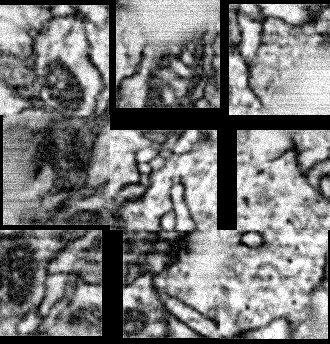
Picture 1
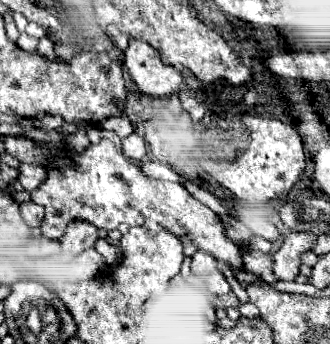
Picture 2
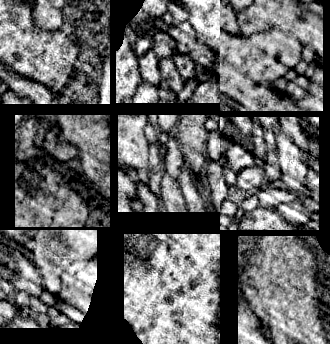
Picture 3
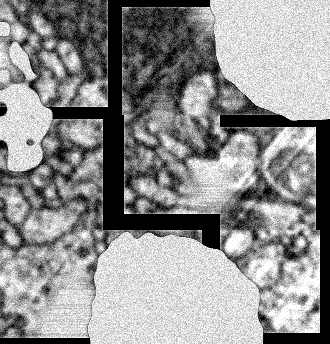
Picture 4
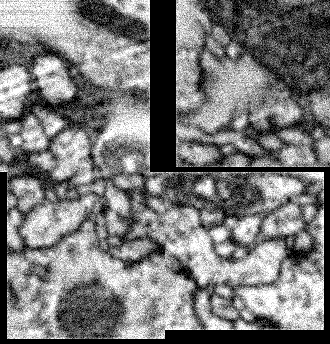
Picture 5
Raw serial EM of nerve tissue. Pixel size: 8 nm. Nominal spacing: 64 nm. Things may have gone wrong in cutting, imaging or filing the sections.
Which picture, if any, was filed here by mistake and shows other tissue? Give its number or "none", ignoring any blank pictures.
1

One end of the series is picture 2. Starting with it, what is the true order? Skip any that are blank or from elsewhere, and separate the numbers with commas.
2, 3, 4, 5

